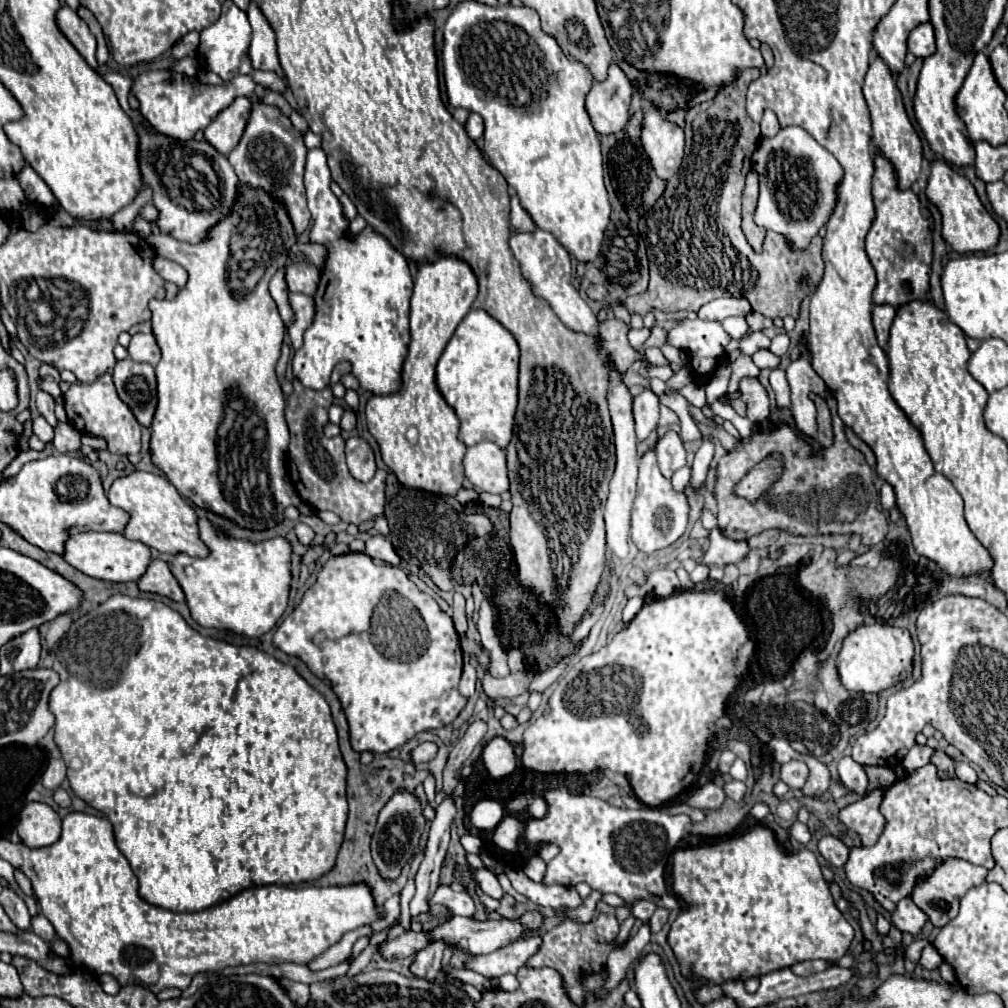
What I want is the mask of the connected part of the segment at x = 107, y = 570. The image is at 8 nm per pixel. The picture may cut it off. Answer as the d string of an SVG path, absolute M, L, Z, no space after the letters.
M76 532L64 542L62 558L86 576L108 582L130 582L146 572L146 566L150 564L150 548L142 542L128 540L120 532Z

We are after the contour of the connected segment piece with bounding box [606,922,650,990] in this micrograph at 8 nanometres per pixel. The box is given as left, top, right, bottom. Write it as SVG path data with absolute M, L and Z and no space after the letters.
M644 922L642 928L638 930L638 934L634 938L630 938L624 948L618 948L609 954L606 965L609 975L606 990L612 990L618 986L618 982L624 978L632 960L644 950L644 946L648 942L650 942L650 928L648 928L648 922Z

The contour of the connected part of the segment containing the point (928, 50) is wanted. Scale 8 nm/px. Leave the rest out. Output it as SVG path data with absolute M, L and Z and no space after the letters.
M924 22L910 32L908 50L920 58L928 58L936 52L936 38L934 38L934 28L930 22Z

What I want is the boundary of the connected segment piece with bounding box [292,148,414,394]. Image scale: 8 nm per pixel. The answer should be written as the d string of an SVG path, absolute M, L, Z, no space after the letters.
M320 148L308 150L304 186L308 194L308 208L314 220L310 228L310 240L328 246L328 260L322 270L318 292L314 296L316 300L314 322L310 330L306 330L304 334L304 346L296 350L292 358L294 376L304 386L322 390L330 380L330 372L334 364L338 364L340 360L348 360L352 362L352 374L358 378L364 390L370 390L374 394L396 392L400 386L400 370L406 358L406 346L410 342L408 308L410 308L410 294L414 284L412 284L408 262L380 234L374 234L370 228L364 228L356 240L350 240L346 236L348 222L342 218L342 206L330 190L330 170L326 164L326 154Z

